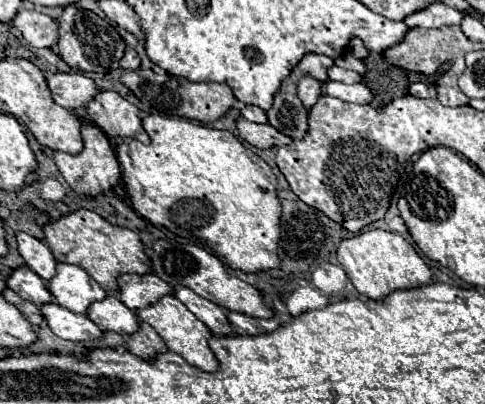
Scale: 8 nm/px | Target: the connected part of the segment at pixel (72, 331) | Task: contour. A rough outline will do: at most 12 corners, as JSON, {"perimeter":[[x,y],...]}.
{"perimeter":[[55,302],[41,314],[63,340],[87,342],[101,330],[85,314]]}

